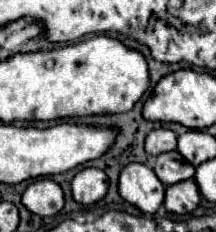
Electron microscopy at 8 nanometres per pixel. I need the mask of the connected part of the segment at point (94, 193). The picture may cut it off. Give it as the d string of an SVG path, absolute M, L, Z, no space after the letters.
M90 167L90 169L82 169L76 173L76 177L72 179L72 197L76 203L80 205L92 205L98 203L106 191L108 191L108 177L104 171Z

